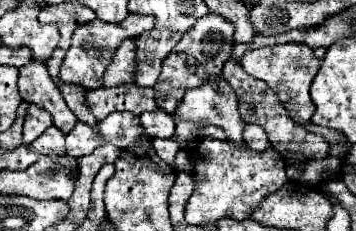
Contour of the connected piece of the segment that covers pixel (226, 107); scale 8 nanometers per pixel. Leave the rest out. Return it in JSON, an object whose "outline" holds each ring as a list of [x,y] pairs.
{"outline":[[[223,78],[221,82],[213,82],[213,86],[187,90],[181,106],[175,110],[175,116],[191,122],[215,124],[225,130],[233,144],[243,144],[245,124],[237,112],[237,96]]]}

